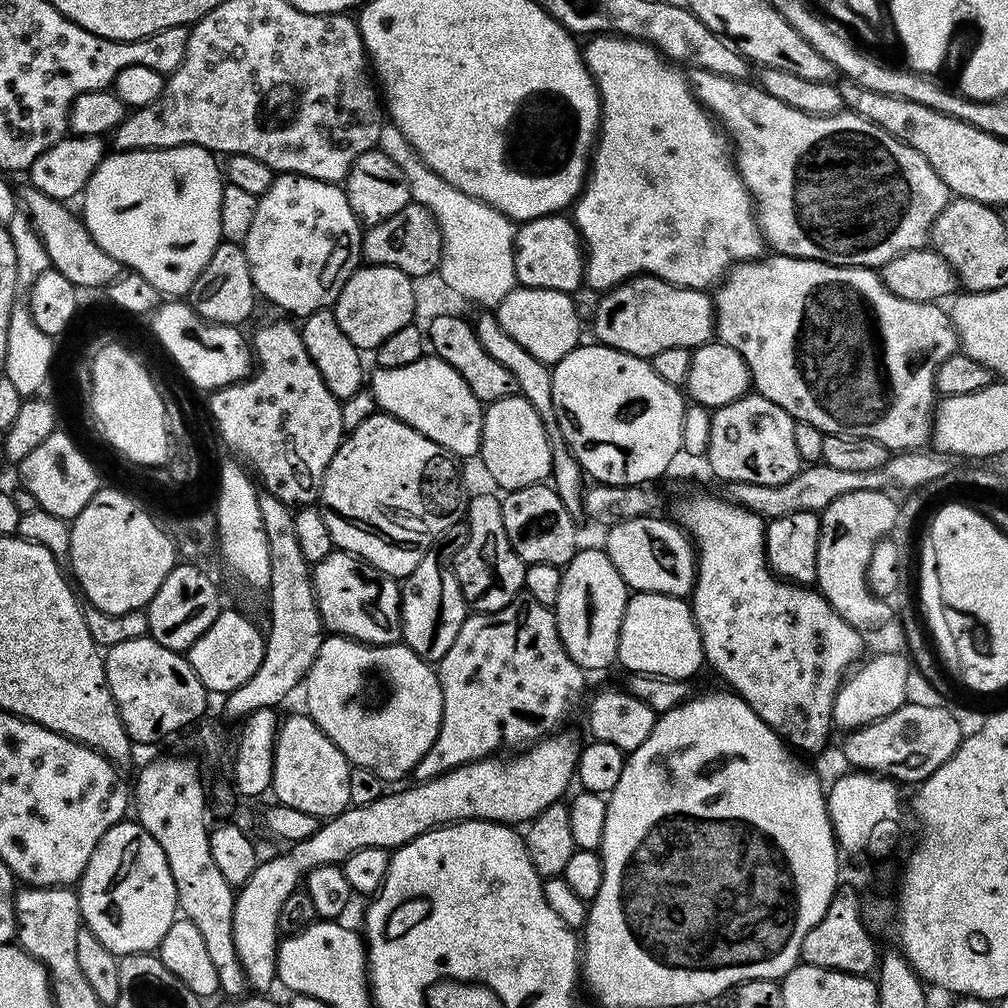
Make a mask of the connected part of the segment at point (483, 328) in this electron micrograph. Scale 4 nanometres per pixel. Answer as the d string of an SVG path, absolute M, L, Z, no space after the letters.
M480 315L484 316L474 320L474 331L478 342L482 342L482 350L486 350L486 354L490 354L490 358L502 362L502 366L506 366L506 370L510 370L510 374L514 374L517 393L524 396L526 402L530 402L530 406L534 406L534 410L538 410L538 418L542 418L542 426L546 430L550 450L552 451L551 487L555 488L558 498L562 498L562 506L566 506L566 510L570 510L572 516L583 517L585 515L586 477L584 468L578 462L578 458L574 458L574 454L568 449L562 430L558 426L558 418L554 410L552 368L547 364L543 364L538 358L534 358L534 354L530 354L530 350L518 346L518 342L514 342L514 338L510 338L510 334L506 334L506 330L502 330L502 326L496 321L495 315Z

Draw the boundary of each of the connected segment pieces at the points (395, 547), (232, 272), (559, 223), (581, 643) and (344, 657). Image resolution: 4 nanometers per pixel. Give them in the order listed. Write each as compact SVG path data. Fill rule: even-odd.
M387 414L366 418L341 440L320 483L318 509L333 545L341 552L359 556L390 577L410 575L435 540L447 528L457 527L465 515L464 476L456 464L459 464L457 457L452 453L438 446L438 442L430 442L430 438L418 434L418 430L406 426L398 418Z
M221 242L210 262L206 262L202 274L198 274L194 286L186 294L186 300L200 317L211 324L240 326L243 320L250 319L256 308L258 293L250 274L250 262L246 262L244 245Z
M557 214L523 221L516 230L514 270L517 285L576 294L586 280L586 248L567 215Z
M581 547L570 563L564 565L560 577L562 586L558 586L558 598L554 605L558 634L566 654L574 658L579 668L608 668L617 663L618 642L622 630L622 618L626 614L630 589L622 574L614 570L603 547Z
M329 635L318 650L318 658L314 658L314 662L310 666L302 685L303 692L304 700L308 703L307 715L311 716L313 722L324 731L326 738L330 738L330 742L334 742L334 746L338 746L338 750L342 750L342 754L347 758L349 765L374 770L374 774L378 774L380 779L385 782L400 780L407 772L408 775L415 773L416 764L428 753L430 746L434 746L434 742L440 733L440 723L444 721L445 691L437 669L429 661L418 658L418 654L414 654L414 650L410 650L402 642L394 644L361 644L359 640L349 640L347 636Z

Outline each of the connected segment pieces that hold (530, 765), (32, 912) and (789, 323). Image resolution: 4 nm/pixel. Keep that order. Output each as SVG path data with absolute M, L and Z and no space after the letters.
M549 734L525 747L517 756L500 758L485 758L463 764L443 772L433 780L421 780L413 783L413 788L404 788L401 792L389 791L378 798L378 802L370 802L370 806L350 806L342 814L329 816L320 828L306 840L295 841L290 850L278 854L266 861L259 861L254 874L237 891L232 904L231 932L234 938L235 952L243 966L247 985L256 992L266 992L274 980L277 968L277 950L279 948L279 922L282 902L296 892L303 878L322 865L343 865L354 850L367 848L386 848L395 850L403 844L409 844L414 838L426 834L432 828L442 828L446 824L459 824L462 820L492 820L496 824L520 826L520 823L531 822L540 812L546 810L552 803L559 801L567 790L568 783L573 783L576 775L576 757L578 744L568 736Z
M24 886L17 891L16 894L16 935L19 947L31 954L35 960L39 960L48 970L48 975L52 982L52 995L57 996L60 988L64 988L64 992L68 992L68 984L72 984L72 988L76 988L76 976L80 976L80 980L86 980L82 974L81 967L78 966L77 943L78 934L82 929L82 921L80 919L80 897L71 887L63 888L34 888Z
M768 254L759 260L745 260L743 264L735 265L715 289L714 307L716 309L715 335L719 343L731 346L732 349L738 350L738 354L742 354L752 375L752 388L770 402L782 406L782 410L789 412L793 420L810 422L810 426L818 426L818 430L822 430L825 434L874 438L882 442L882 446L896 452L920 450L929 443L934 405L938 400L936 371L938 366L942 366L942 362L946 362L946 358L950 358L958 350L955 326L949 313L939 303L923 304L898 298L885 286L879 271L871 268L847 268L837 264L827 264L821 260L803 260L797 256Z

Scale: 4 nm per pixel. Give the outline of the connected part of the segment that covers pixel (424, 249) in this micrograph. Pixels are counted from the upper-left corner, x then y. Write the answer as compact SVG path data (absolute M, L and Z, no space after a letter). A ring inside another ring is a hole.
M418 203L407 204L394 218L371 225L362 236L362 256L368 264L394 266L408 276L419 278L437 271L442 258L442 234L434 214Z

